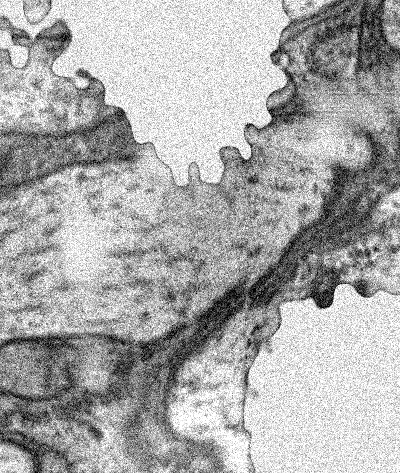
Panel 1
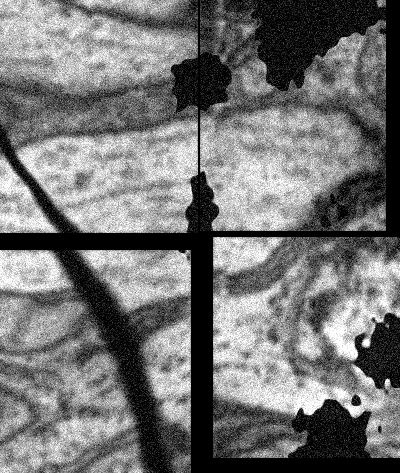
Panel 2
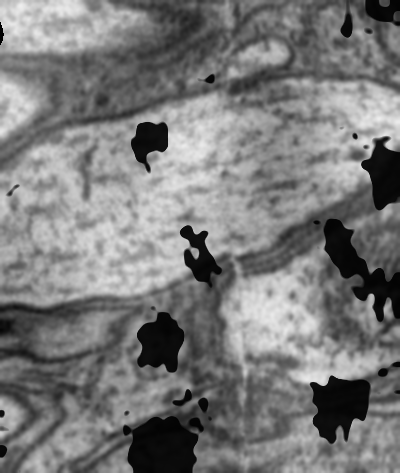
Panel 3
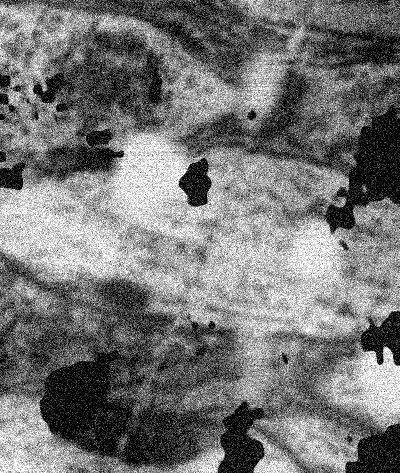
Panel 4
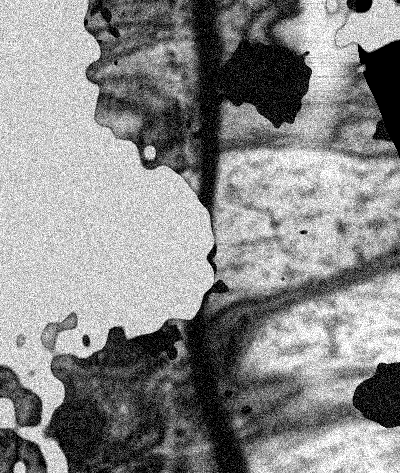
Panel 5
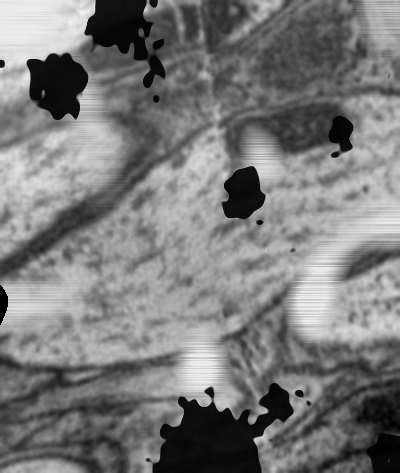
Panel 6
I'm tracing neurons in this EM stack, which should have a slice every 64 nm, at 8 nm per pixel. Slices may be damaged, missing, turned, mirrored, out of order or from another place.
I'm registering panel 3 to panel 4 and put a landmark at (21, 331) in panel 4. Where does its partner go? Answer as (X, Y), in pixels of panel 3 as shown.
(357, 27)

